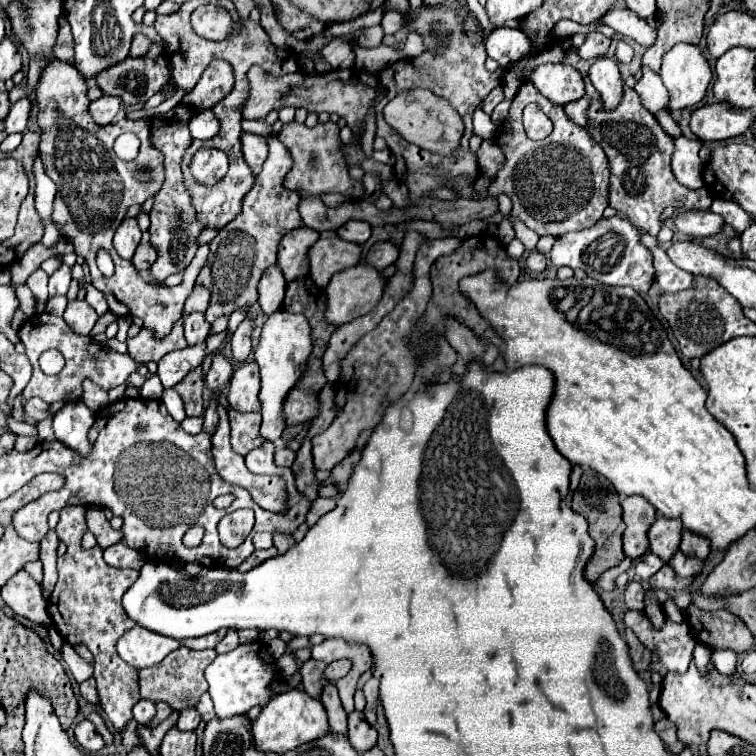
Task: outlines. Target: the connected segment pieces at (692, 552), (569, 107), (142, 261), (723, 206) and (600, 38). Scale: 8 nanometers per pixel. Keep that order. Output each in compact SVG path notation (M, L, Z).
M690 531L682 533L682 543L680 543L680 551L688 557L698 557L698 559L706 559L710 553L710 543L708 539L694 535Z
M584 95L584 97L578 99L578 101L566 103L566 105L564 105L564 111L566 111L566 115L568 115L574 123L578 123L580 127L586 127L586 109L588 109L588 105L590 105L590 99L588 99L588 95Z
M140 243L138 249L136 249L136 253L134 253L134 259L132 259L134 267L136 267L138 271L140 271L140 269L150 269L154 261L156 261L156 251L154 251L154 247L152 247L150 243Z
M714 199L712 201L712 207L710 207L712 213L718 213L724 217L724 223L730 225L736 233L742 233L746 231L746 227L752 225L754 217L750 213L746 213L738 203L734 201L724 201L724 199Z
M590 31L584 39L584 43L578 47L578 55L582 59L594 59L594 57L606 55L608 45L610 45L610 39L606 35L602 35L598 31Z

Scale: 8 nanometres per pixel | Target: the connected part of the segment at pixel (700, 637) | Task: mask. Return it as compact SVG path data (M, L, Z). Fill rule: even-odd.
M690 605L684 615L692 627L694 639L714 651L732 649L734 653L748 653L754 645L754 637L748 631L746 623L726 609L702 611Z

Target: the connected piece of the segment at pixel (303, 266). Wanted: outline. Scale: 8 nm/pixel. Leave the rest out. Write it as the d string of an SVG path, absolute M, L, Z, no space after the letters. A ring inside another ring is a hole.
M300 227L284 235L278 247L278 267L282 269L286 283L308 275L306 251L316 243L318 237L320 235L316 231L310 231L308 227Z

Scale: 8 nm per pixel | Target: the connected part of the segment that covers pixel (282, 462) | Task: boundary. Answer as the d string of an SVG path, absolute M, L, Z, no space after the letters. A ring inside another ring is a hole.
M288 447L278 449L276 455L274 455L274 459L276 459L276 463L278 463L280 467L290 467L292 461L294 461L294 451L290 451Z

